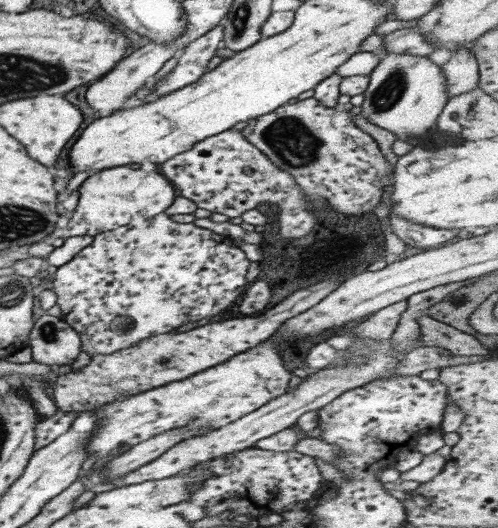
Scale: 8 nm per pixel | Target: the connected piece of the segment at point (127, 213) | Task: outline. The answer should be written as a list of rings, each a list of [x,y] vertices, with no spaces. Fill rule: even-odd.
[[[127,166],[101,169],[101,172],[89,176],[78,187],[78,201],[71,212],[71,218],[64,228],[55,228],[50,232],[51,238],[69,238],[70,236],[95,236],[100,232],[144,222],[163,213],[173,202],[177,192],[158,170],[145,172]]]

